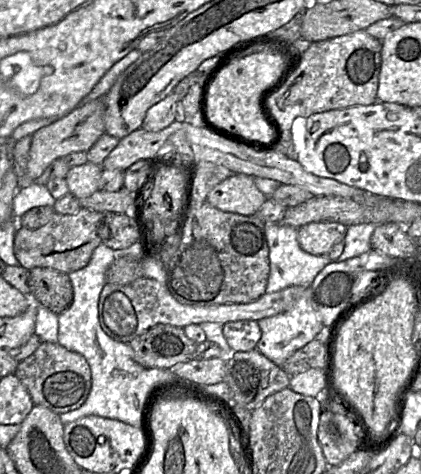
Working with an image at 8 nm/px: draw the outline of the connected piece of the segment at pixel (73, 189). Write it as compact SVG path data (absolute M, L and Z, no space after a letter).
M90 162L70 168L65 177L69 193L81 199L100 191L102 171L100 164Z

